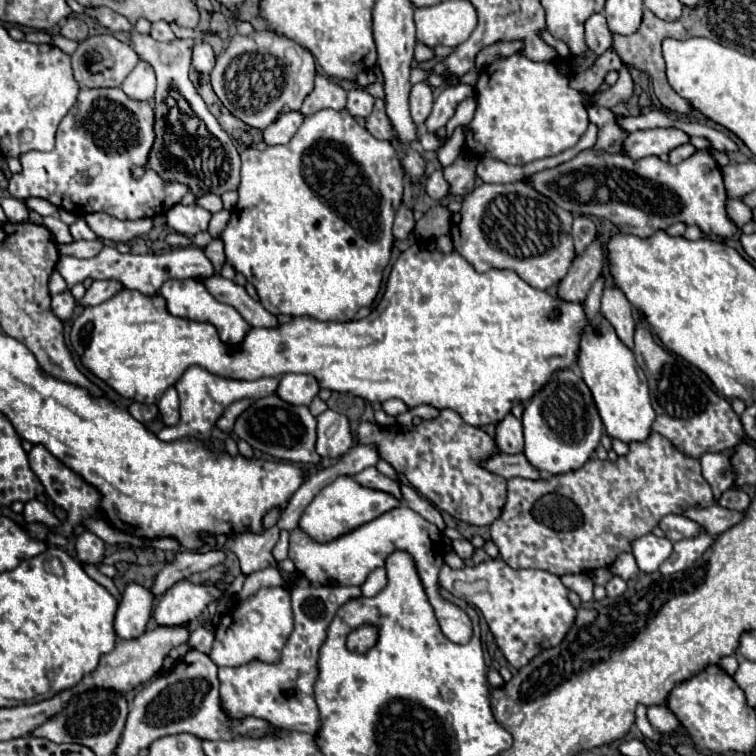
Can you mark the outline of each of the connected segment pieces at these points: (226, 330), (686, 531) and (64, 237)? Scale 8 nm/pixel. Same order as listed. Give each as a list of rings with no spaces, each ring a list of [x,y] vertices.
[[[166,280],[158,292],[164,300],[166,300],[166,310],[172,314],[172,316],[178,316],[178,318],[188,318],[188,320],[194,320],[194,322],[208,322],[212,324],[216,330],[218,330],[218,336],[220,340],[226,344],[226,346],[240,346],[246,338],[246,334],[250,332],[250,326],[248,322],[228,304],[222,304],[218,302],[204,286],[202,280]]]
[[[668,514],[660,520],[658,526],[666,534],[666,538],[672,542],[688,538],[688,536],[696,536],[696,532],[700,530],[700,526],[696,522],[692,522],[690,518],[682,516],[682,514]]]
[[[48,216],[48,218],[44,218],[44,226],[52,232],[52,236],[56,238],[58,244],[70,244],[70,242],[74,242],[74,238],[70,234],[70,228],[60,218]]]

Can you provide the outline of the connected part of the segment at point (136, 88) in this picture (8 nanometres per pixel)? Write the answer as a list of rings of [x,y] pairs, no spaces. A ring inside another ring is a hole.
[[[138,62],[138,66],[128,74],[128,78],[122,84],[122,90],[132,100],[150,100],[156,90],[156,76],[150,64]]]

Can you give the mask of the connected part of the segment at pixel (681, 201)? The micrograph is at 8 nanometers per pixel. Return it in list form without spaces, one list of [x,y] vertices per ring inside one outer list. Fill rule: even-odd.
[[[592,106],[588,116],[600,128],[596,146],[580,152],[570,162],[536,172],[526,180],[532,188],[572,214],[608,218],[622,234],[634,234],[638,238],[650,238],[654,232],[666,230],[676,222],[698,226],[704,236],[712,238],[730,238],[738,232],[726,214],[728,196],[722,170],[708,150],[696,150],[686,162],[676,166],[662,162],[658,156],[632,160],[620,154],[626,132],[618,128],[616,114],[610,108]]]

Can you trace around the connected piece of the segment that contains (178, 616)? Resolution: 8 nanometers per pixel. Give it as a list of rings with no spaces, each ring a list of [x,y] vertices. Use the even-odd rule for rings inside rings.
[[[180,580],[164,596],[158,598],[154,608],[154,618],[160,626],[178,626],[196,620],[204,608],[218,596],[218,588],[192,584],[190,580]]]

